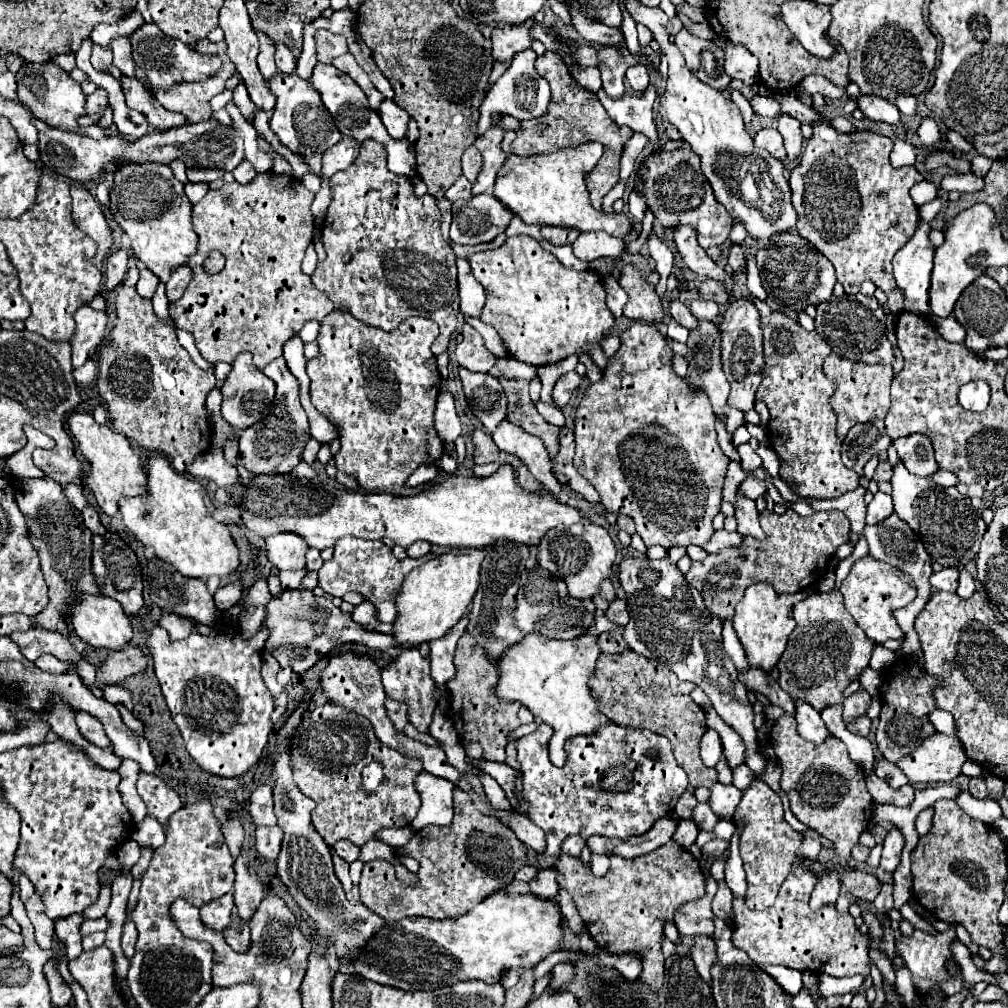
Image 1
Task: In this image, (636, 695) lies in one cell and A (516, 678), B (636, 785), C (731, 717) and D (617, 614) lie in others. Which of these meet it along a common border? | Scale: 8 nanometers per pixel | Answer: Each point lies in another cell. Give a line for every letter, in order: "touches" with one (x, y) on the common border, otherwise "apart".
A: touches (591, 692)
B: touches (659, 735)
C: touches (651, 659)
D: apart

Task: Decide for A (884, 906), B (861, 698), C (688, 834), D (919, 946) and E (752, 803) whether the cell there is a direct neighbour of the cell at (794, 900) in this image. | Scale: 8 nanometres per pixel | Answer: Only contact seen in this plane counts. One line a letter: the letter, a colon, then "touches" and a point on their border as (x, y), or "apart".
A: apart
B: apart
C: apart
D: apart
E: touches (779, 888)

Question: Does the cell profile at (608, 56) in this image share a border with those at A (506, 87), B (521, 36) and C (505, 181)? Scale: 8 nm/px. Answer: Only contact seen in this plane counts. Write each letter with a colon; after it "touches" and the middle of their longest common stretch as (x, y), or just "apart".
A: apart
B: apart
C: apart

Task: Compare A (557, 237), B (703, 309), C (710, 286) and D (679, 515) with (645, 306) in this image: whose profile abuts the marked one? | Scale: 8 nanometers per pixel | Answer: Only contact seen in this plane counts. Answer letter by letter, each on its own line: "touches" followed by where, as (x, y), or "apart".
A: apart
B: apart
C: apart
D: touches (644, 321)

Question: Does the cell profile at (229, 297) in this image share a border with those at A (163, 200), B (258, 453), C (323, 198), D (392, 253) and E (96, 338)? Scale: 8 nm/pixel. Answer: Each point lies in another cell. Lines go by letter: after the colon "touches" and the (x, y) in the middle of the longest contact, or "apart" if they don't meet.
A: touches (195, 233)
B: touches (271, 361)
C: touches (311, 211)
D: touches (322, 291)
E: apart

